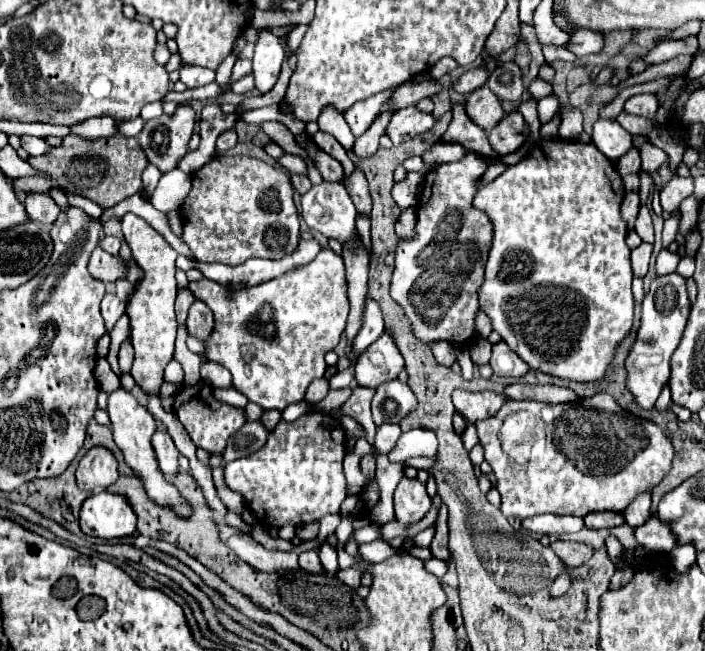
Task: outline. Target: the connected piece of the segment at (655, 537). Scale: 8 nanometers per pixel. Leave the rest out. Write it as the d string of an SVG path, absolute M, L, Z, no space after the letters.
M652 516L644 526L636 528L636 540L640 546L654 552L672 552L678 546L672 526L664 524L658 516Z

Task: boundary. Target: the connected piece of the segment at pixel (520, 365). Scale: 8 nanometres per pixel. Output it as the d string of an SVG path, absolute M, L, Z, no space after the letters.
M504 340L492 346L490 366L494 368L496 376L514 376L514 378L520 378L530 370L530 366L516 352L512 352Z

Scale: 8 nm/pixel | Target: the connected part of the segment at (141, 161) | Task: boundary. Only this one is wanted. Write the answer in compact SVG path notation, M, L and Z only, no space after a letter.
M68 134L58 148L52 148L46 156L30 158L28 162L38 170L48 172L52 180L18 178L14 186L18 186L22 192L48 192L50 188L60 188L86 196L102 208L110 208L142 188L142 170L146 168L148 158L138 144L132 144L132 140L122 136L86 140Z

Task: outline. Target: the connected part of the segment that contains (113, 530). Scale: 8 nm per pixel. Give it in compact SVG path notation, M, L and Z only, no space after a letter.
M98 492L86 498L80 510L80 528L88 536L124 538L136 532L136 512L124 496Z

